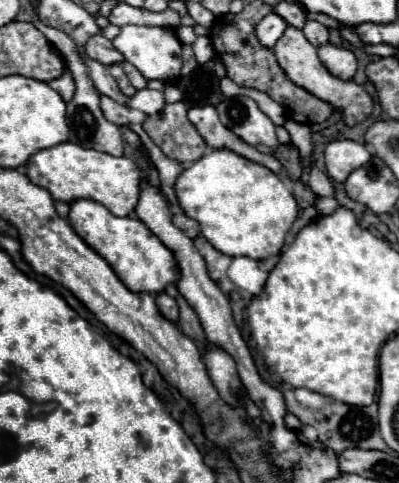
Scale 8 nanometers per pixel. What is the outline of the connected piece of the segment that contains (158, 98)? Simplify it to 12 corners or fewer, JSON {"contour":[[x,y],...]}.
{"contour":[[138,90],[128,106],[154,114],[164,108],[164,94]]}

